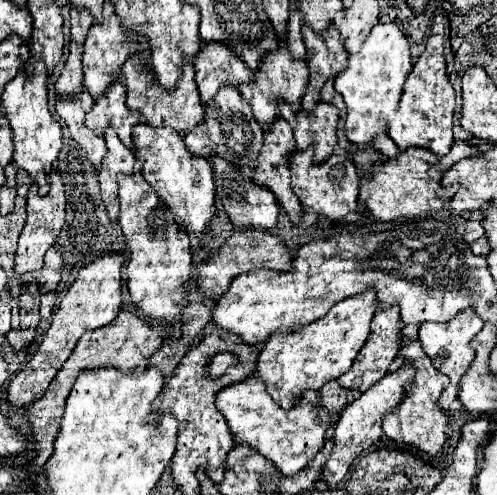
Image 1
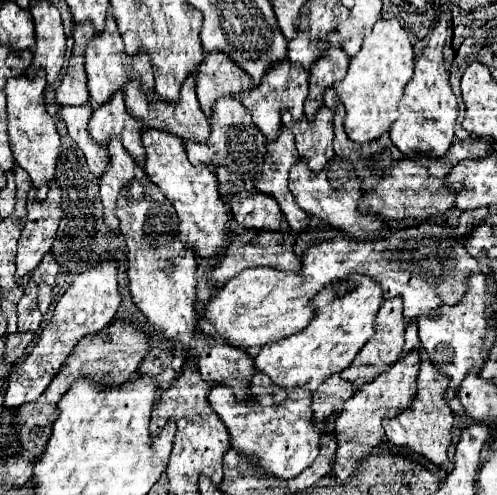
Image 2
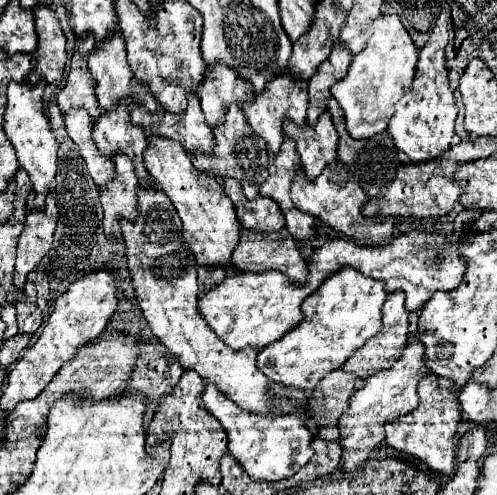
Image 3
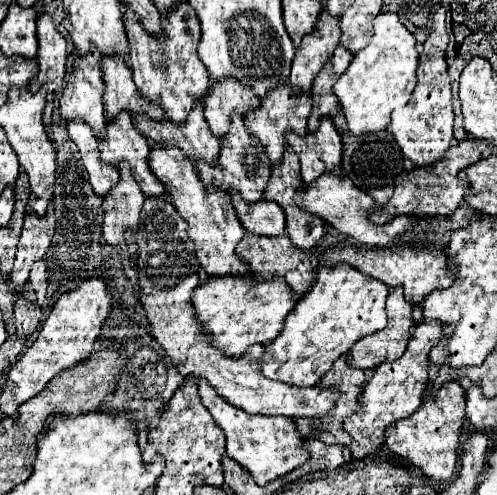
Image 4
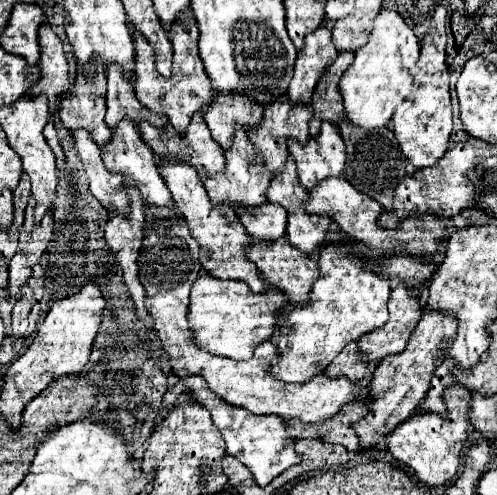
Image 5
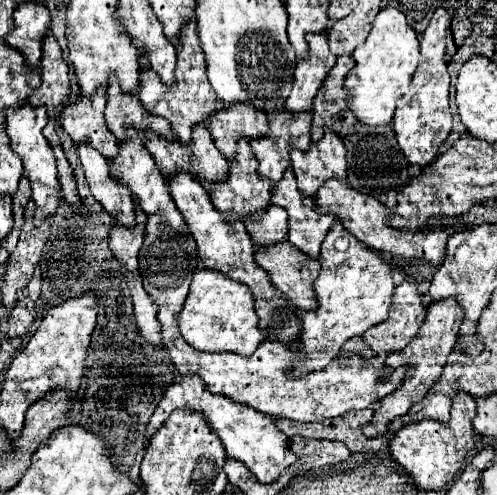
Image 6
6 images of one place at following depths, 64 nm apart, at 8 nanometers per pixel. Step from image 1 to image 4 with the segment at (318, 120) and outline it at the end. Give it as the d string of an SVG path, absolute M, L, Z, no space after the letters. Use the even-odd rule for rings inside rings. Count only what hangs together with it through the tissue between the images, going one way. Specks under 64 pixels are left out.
M330 118L320 120L320 128L306 136L296 136L294 132L286 132L288 146L294 148L294 152L300 158L300 174L302 182L310 184L324 172L332 172L340 168L342 164L342 140L336 132Z

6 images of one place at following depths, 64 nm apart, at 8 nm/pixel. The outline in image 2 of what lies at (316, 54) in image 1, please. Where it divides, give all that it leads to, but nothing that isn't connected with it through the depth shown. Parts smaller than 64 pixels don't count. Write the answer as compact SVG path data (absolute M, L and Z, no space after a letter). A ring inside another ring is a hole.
M330 46L328 52L312 66L310 72L310 94L304 102L304 114L308 120L324 106L324 92L336 80L340 80L350 64L350 56L340 46Z

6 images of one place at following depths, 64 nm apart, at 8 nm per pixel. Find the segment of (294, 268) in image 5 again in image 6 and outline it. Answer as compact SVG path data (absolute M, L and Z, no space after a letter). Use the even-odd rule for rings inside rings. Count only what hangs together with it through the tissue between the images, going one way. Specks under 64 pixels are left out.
M280 242L280 244L274 244L270 248L256 248L254 258L270 274L274 286L288 300L292 300L294 306L298 306L302 310L316 310L318 308L318 300L316 300L316 292L314 292L314 280L318 278L318 272L320 272L320 262L318 260L302 254L290 242Z

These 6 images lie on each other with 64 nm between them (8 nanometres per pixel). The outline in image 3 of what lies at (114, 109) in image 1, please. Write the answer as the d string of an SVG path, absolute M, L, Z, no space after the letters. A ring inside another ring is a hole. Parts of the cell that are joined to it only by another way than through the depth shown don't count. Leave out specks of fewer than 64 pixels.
M122 100L114 112L102 112L100 120L94 124L92 138L98 146L98 150L112 158L116 152L126 154L130 160L138 160L134 166L134 172L142 186L152 186L152 178L148 176L148 170L140 160L144 160L144 150L148 148L146 134L140 126L132 126L130 112L126 108L126 102Z

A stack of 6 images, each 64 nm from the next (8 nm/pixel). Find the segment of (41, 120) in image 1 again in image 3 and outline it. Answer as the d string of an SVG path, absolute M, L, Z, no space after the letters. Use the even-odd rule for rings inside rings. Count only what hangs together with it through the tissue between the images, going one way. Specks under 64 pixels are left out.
M18 82L8 84L8 104L4 110L4 132L16 150L18 164L28 172L36 194L48 194L50 188L54 186L56 150L58 150L58 142L50 132L50 122L42 110L44 86L46 84L38 84L34 88Z

